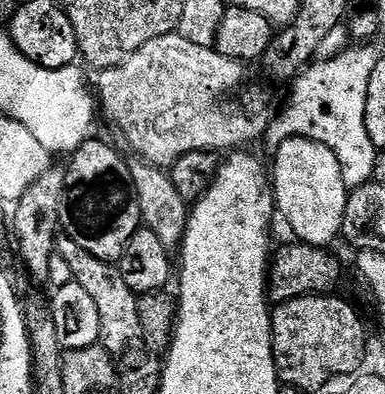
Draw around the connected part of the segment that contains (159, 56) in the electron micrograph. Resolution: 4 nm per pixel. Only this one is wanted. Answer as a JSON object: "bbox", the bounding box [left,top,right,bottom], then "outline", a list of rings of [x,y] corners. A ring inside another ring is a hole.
{"bbox":[97,34,272,169],"outline":[[[180,34],[156,37],[120,65],[97,72],[101,118],[114,123],[139,160],[163,169],[184,153],[245,148],[245,143],[259,142],[265,136],[272,112],[266,95],[244,103],[226,99],[241,85],[246,75],[242,67],[239,60],[224,57],[213,46],[194,45]]]}

